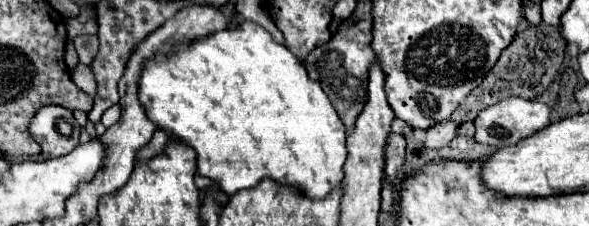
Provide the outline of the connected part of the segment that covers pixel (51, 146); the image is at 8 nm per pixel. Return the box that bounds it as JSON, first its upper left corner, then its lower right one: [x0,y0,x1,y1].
[29,105,81,159]

